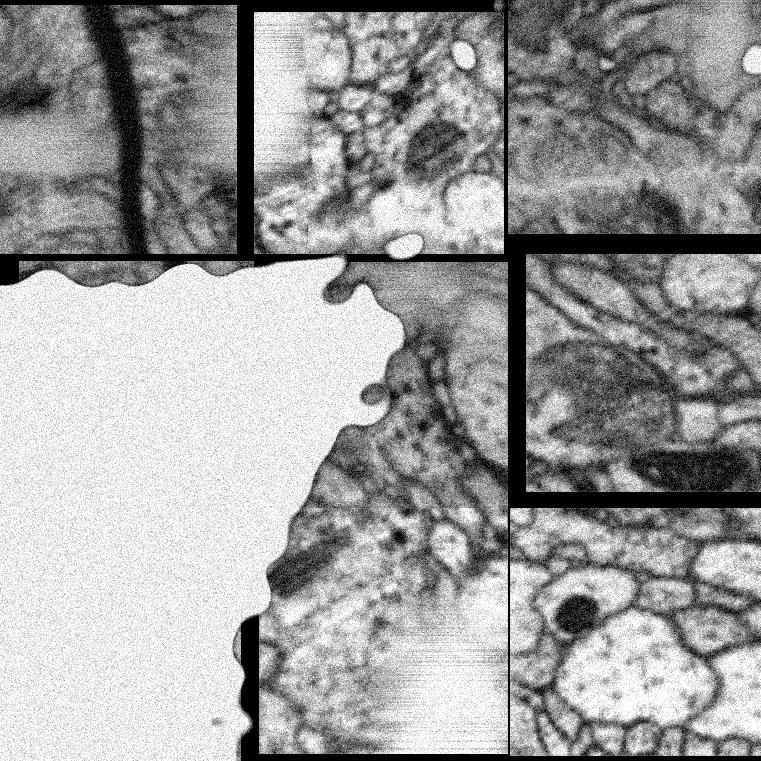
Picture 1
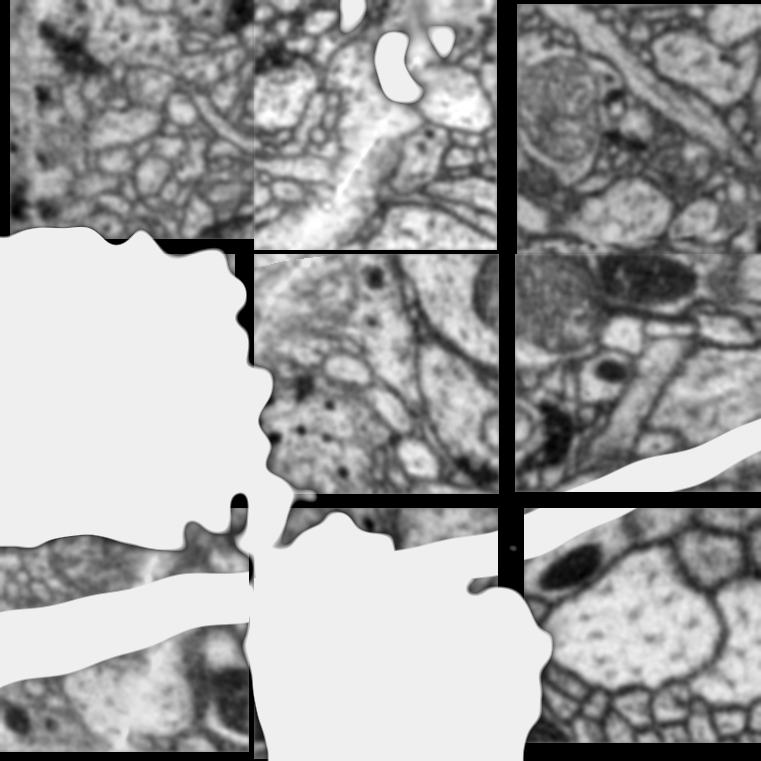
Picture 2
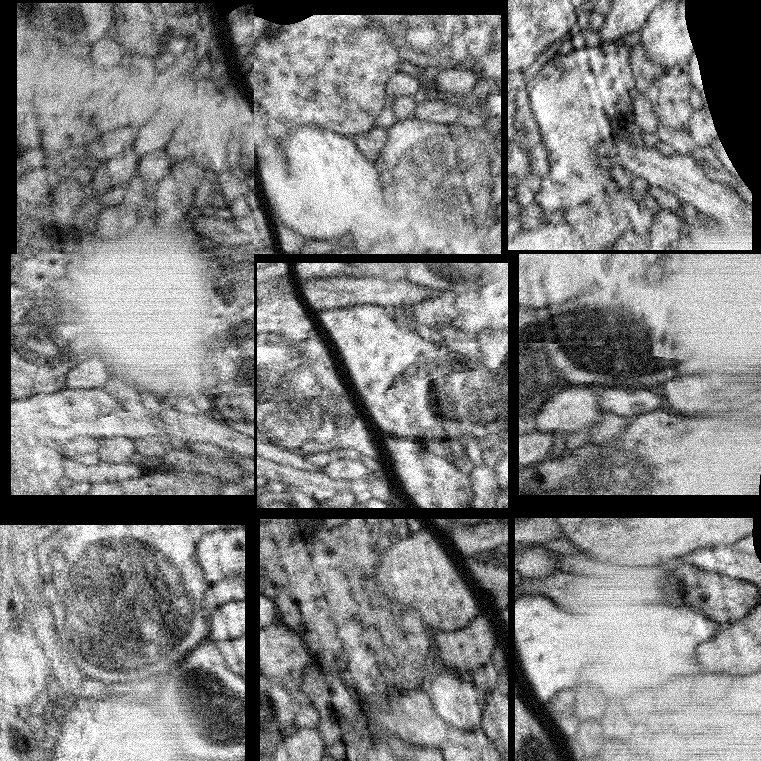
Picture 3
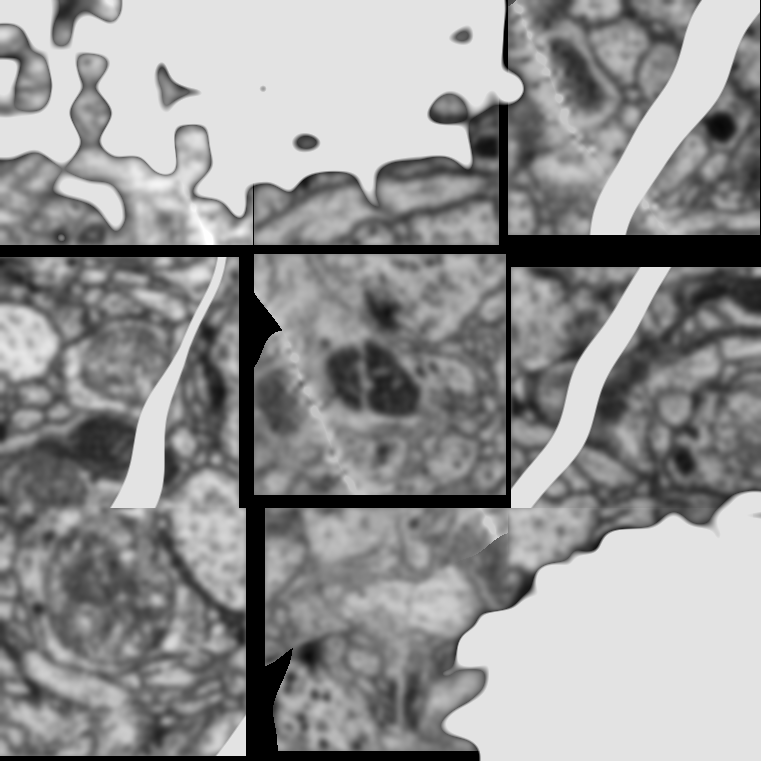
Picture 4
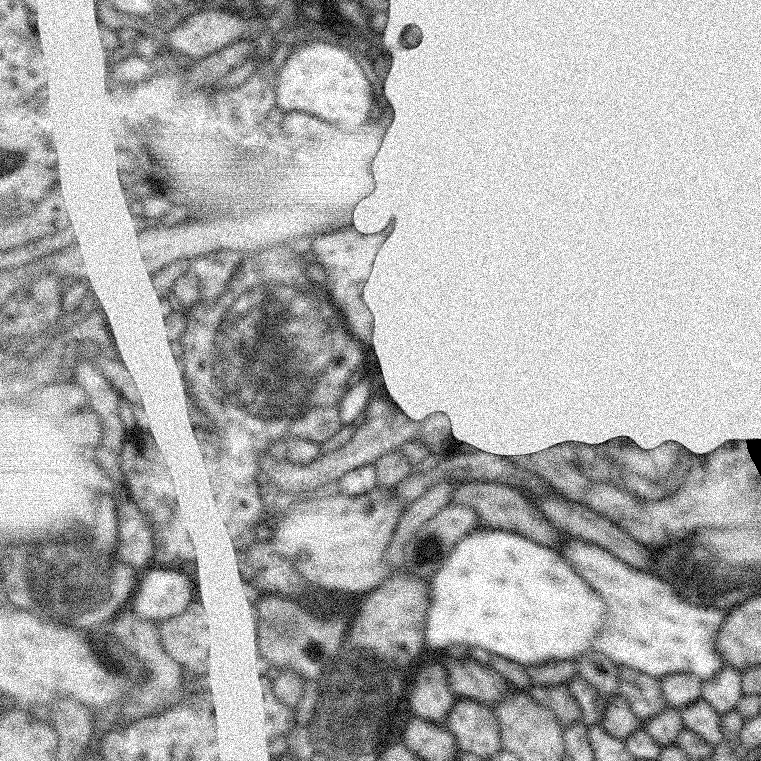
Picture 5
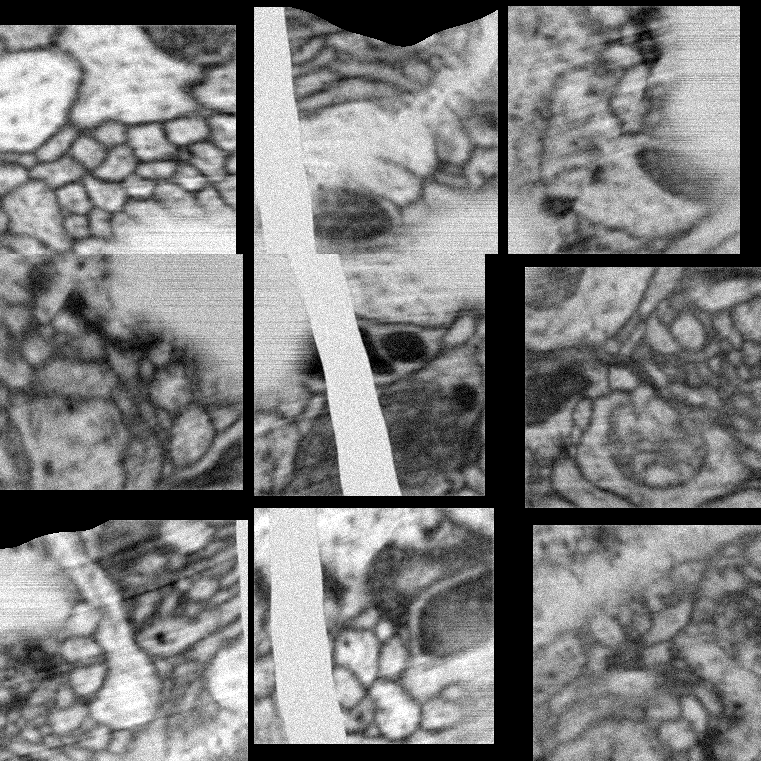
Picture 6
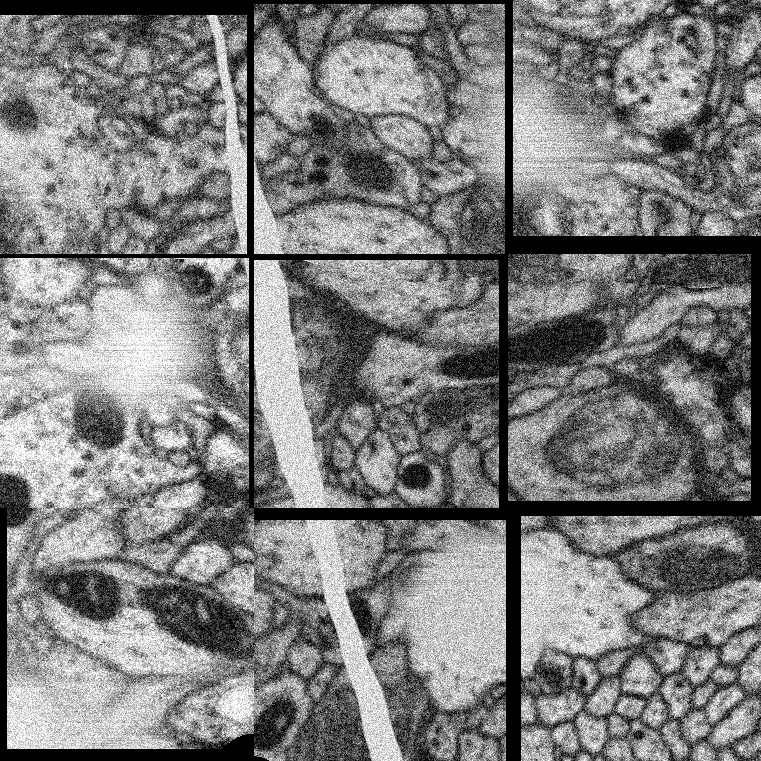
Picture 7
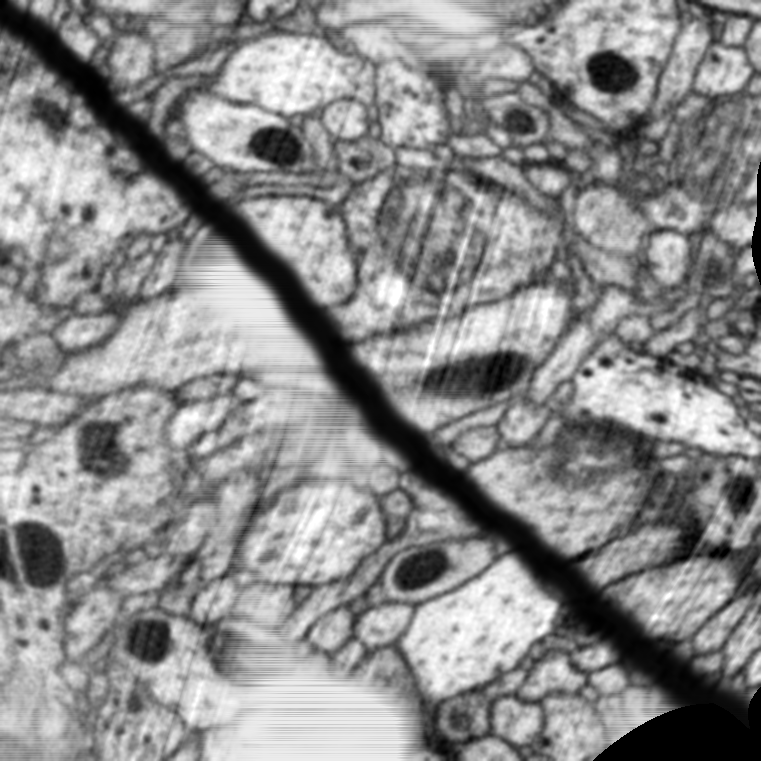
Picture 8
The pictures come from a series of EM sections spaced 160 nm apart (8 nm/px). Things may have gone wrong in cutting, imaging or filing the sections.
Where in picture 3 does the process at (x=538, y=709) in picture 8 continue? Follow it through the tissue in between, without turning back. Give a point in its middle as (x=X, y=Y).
(x=472, y=757)

